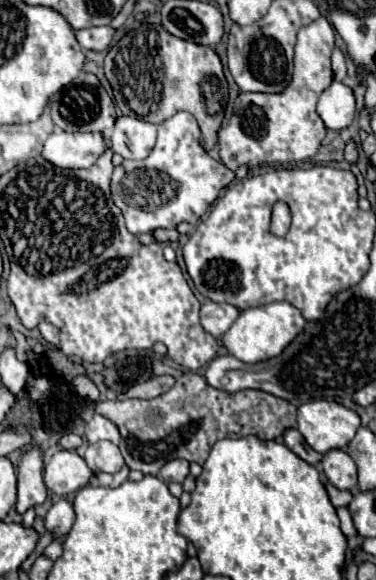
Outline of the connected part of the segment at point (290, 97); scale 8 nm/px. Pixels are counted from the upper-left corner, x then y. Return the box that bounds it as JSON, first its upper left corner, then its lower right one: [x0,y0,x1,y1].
[218,17,334,169]

